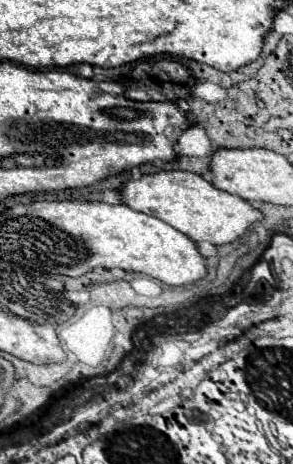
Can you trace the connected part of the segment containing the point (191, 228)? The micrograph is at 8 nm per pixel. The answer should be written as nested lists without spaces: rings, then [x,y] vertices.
[[[179,169],[147,173],[141,179],[127,179],[119,187],[119,195],[127,207],[167,221],[171,227],[187,233],[193,241],[209,241],[213,245],[225,245],[239,239],[251,223],[261,219],[259,209],[245,199],[219,191],[203,177]]]

